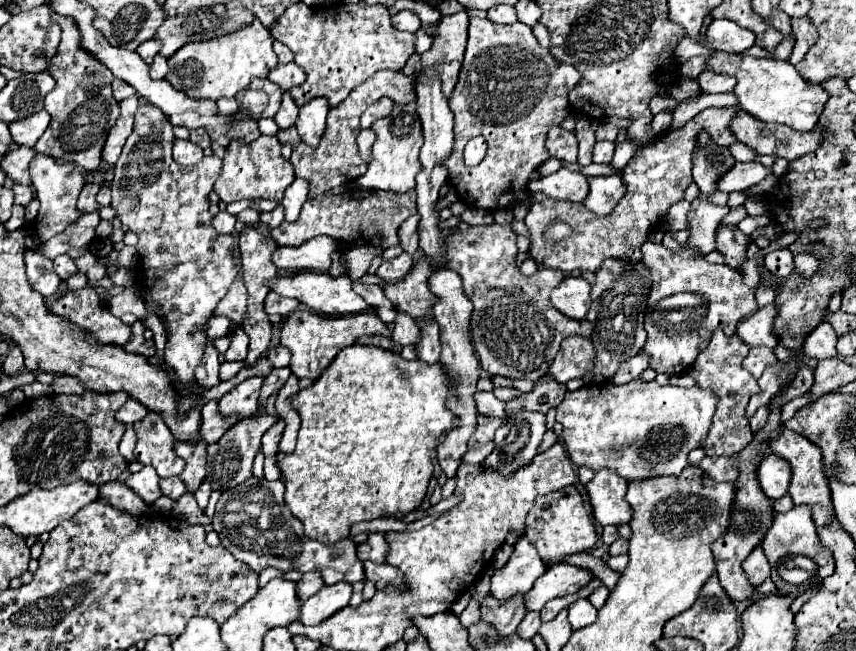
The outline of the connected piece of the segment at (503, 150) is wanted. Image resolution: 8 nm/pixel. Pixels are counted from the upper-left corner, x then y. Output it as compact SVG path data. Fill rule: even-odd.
M470 18L468 28L468 46L466 56L462 62L460 78L456 82L452 98L452 114L454 114L454 150L450 152L450 158L446 158L448 168L448 182L456 190L458 200L466 206L484 208L484 210L496 210L496 208L512 208L516 202L522 202L526 198L526 184L530 180L530 174L542 166L550 154L544 146L546 134L552 126L558 126L568 116L568 94L574 90L574 86L580 82L580 74L570 64L560 64L550 50L542 48L532 34L532 28L514 22L508 26L494 24L488 18ZM484 136L488 142L486 158L470 168L464 166L464 146L470 138Z

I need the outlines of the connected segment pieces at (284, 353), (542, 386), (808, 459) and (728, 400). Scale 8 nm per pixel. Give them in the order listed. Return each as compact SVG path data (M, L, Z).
M274 346L268 350L268 358L274 366L288 366L290 362L290 350L286 350L284 346Z
M544 376L538 382L534 382L534 388L518 398L512 398L506 404L506 414L514 416L520 410L532 410L546 414L550 408L558 408L566 394L566 384L554 382L554 378Z
M788 428L782 430L782 436L772 442L772 452L778 454L780 458L788 460L792 466L792 480L790 480L790 496L794 504L806 504L812 508L812 518L816 526L826 526L830 522L830 514L834 514L832 502L830 502L830 488L828 488L828 478L824 476L824 466L822 466L822 450L818 446L810 444L802 434L796 434Z
M714 332L710 338L710 344L698 354L696 362L688 368L688 374L696 380L696 386L712 390L714 396L718 396L712 428L708 430L708 438L702 444L702 450L706 452L706 456L734 456L754 438L748 426L746 406L750 396L758 392L758 384L754 376L750 376L750 372L742 368L742 360L746 358L746 354L748 354L748 346L736 334L726 336L722 332Z

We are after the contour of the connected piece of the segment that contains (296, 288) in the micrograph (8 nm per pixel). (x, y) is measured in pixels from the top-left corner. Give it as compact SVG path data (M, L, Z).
M300 272L296 276L276 276L270 282L266 282L266 286L270 286L272 292L278 292L286 298L296 298L310 310L324 314L324 316L344 316L344 314L358 314L358 312L368 310L368 304L358 294L354 294L350 278L346 274L334 278L328 272L324 272L324 274Z

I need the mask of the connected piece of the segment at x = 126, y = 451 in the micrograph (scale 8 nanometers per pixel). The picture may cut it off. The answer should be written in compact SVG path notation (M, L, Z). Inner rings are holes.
M127 426L124 435L119 443L120 454L128 460L128 462L134 462L134 448L136 445L136 434L132 426Z

